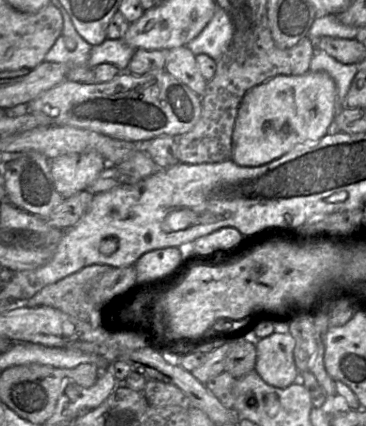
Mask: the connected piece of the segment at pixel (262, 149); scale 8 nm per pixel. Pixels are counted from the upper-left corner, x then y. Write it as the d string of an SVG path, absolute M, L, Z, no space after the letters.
M326 72L278 75L250 89L243 97L232 135L231 159L239 166L267 164L304 143L315 143L333 129L336 85Z

